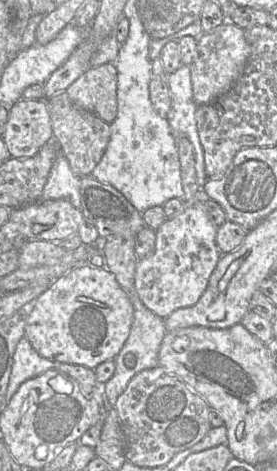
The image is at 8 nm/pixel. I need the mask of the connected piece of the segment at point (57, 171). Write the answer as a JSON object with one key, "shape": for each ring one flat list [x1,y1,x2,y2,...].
{"shape":[[59,154,44,186,42,200,65,199,81,210,81,178,73,173,64,155]]}

